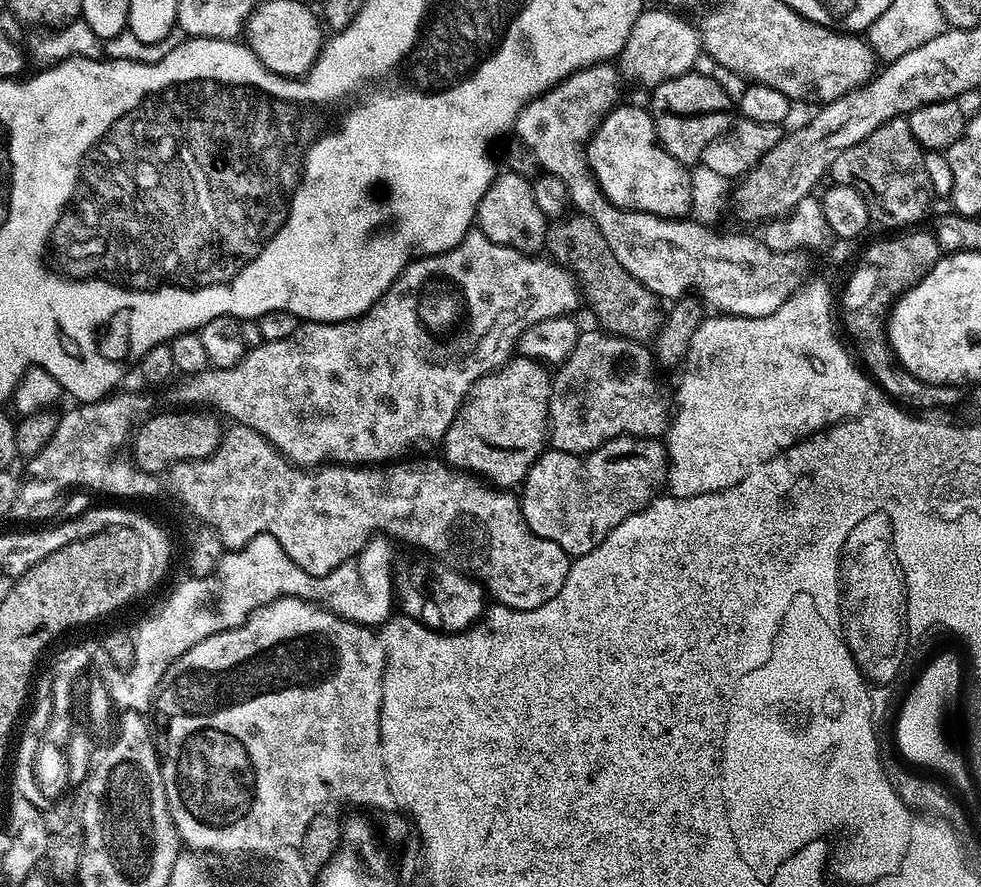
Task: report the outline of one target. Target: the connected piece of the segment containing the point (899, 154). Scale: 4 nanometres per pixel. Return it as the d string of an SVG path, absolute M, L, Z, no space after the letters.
M907 119L888 120L882 126L878 126L878 130L874 130L874 134L862 138L862 142L839 152L832 160L830 176L835 183L856 188L858 194L862 194L862 198L866 198L869 217L875 223L877 220L878 223L892 228L888 230L900 230L905 226L919 225L916 223L927 214L928 207L934 203L930 178L926 175L924 154L925 149L921 148L920 143L914 138Z

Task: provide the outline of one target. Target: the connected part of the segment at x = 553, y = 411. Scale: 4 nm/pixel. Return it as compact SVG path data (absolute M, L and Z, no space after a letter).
M581 331L574 350L552 376L552 397L548 407L550 444L557 452L583 454L592 452L608 440L619 436L642 436L660 438L667 433L670 423L670 400L664 397L656 381L654 356L639 340L626 340L603 331Z

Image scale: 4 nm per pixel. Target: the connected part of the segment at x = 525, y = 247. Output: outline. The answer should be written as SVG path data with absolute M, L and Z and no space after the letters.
M509 170L501 171L486 190L486 194L482 194L482 202L476 211L475 223L480 231L486 234L486 238L490 238L490 242L498 242L502 246L510 246L514 250L529 254L539 253L545 247L550 227L550 221L544 217L542 210L538 210L538 202L534 202L532 181Z

